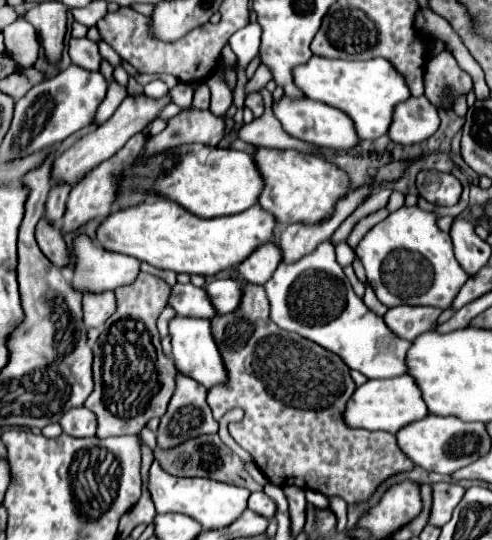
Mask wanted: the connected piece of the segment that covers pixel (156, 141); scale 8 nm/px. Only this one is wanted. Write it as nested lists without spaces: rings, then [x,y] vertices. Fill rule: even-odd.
[[[189,106],[183,108],[177,116],[169,118],[163,132],[147,138],[143,156],[149,158],[153,154],[165,152],[167,148],[177,148],[181,144],[195,144],[195,142],[217,146],[221,138],[223,138],[221,120],[213,116],[209,110]]]

